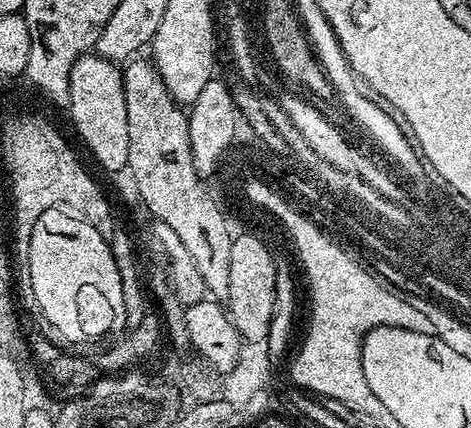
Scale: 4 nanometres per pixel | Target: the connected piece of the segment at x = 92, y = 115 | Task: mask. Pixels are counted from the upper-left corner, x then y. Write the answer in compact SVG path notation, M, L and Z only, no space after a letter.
M87 53L78 59L70 78L68 114L86 147L102 167L118 171L128 164L128 109L124 75L113 62Z

